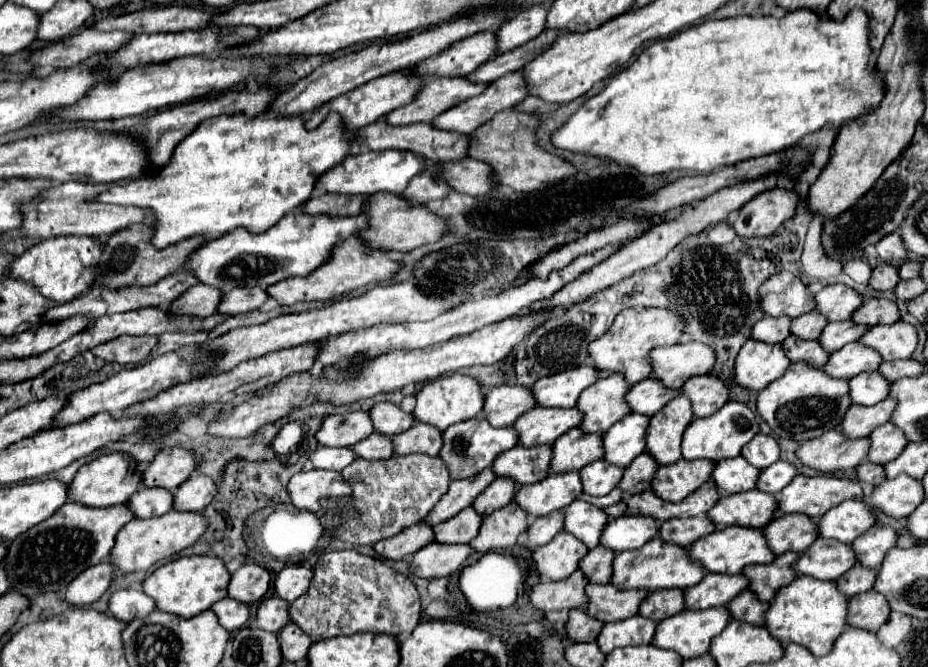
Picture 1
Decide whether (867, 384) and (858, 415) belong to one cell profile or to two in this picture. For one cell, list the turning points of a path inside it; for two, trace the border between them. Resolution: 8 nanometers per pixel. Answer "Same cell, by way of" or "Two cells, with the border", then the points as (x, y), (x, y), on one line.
Two cells, with the border (853, 404), (862, 406), (874, 406), (874, 404), (878, 404), (878, 402), (882, 402), (882, 400), (886, 400), (886, 398), (889, 397)

